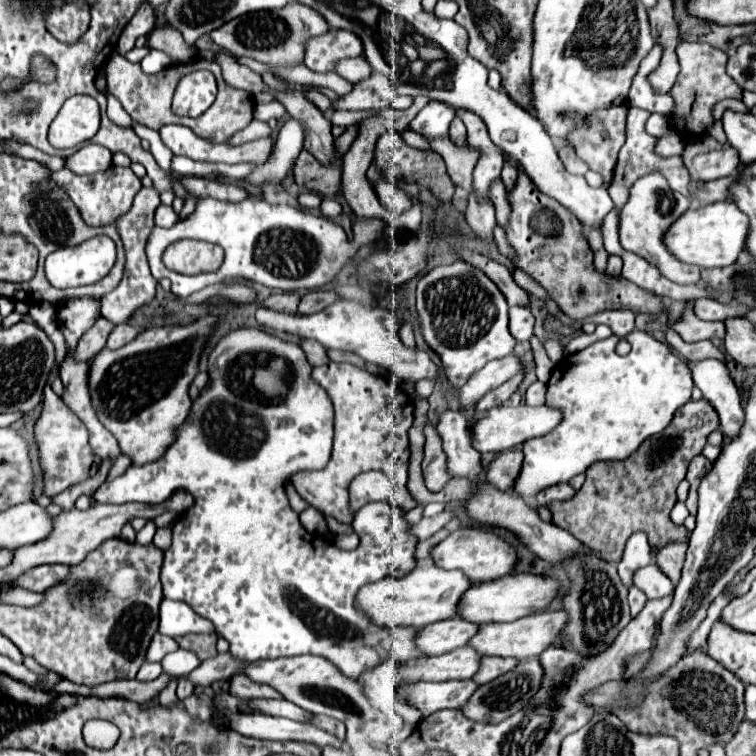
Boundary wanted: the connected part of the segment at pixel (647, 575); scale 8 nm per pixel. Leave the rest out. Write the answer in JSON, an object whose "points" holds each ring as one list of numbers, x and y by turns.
{"points":[[655,562,633,574,633,586,643,590,647,598,663,598,675,588,667,574]]}

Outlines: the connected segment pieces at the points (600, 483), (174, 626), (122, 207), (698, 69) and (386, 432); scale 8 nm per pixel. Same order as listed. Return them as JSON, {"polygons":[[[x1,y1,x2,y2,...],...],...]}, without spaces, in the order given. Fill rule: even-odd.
{"polygons":[[[707,400,683,404,673,422,653,438,647,438,639,450,625,460,595,462,587,468,587,480,573,498,563,502,549,502,553,524,569,530,585,546,597,550,603,560,617,564,623,554,627,538,635,530,643,530,649,542,657,548,665,542,687,542,687,530,675,526,669,518,673,504,677,502,677,486,685,478,689,462,701,454,707,444,707,436,719,428,719,418]],[[165,598,159,612,159,632,175,638,193,632,213,632,213,624,207,618,201,618,191,606,185,606,185,602]],[[111,166,109,170,97,172,93,176,79,176,79,174,73,174,71,170,63,168,59,172,51,172,51,180,71,196,71,200,75,202,75,206,79,210,83,210,85,222,111,224,117,216,125,214,131,208,135,194,141,190,141,180,133,174,133,170,119,168,119,166]],[[679,40,677,56,679,56,681,72,677,76,675,86,669,92,675,98,675,116,673,118,683,124,685,132,699,136,713,122,713,118,711,118,713,104,723,98,741,98,741,88,733,82,733,78,729,78,729,74,725,70,725,64,727,64,725,52,721,52,709,44]],[[329,362,327,366,313,368,313,380,329,394,335,408,335,440,331,460,321,470,301,470,289,480,303,500,323,514,333,516,343,524,351,524,353,514,349,510,347,486,349,482,367,470,383,470,397,478,397,484,407,482,409,464,409,440,407,430,413,424,413,400,399,388,391,386,385,378,373,376,347,362],[389,396,393,396,393,414,389,410]]]}

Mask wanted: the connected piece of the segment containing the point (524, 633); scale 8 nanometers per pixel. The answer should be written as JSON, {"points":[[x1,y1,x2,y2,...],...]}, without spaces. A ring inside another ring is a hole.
{"points":[[563,610,553,612,537,612,525,618,519,618,515,622,503,622,503,624,485,624,481,626,479,634,469,642,477,652,485,656,513,656,517,660,527,660,533,656,539,656,549,644,557,642,557,634,565,628,565,622,569,622,569,614]]}

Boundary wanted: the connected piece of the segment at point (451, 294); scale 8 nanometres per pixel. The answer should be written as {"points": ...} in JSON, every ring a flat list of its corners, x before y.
{"points":[[469,262,435,266,417,282,417,312,427,346,439,356,447,380,461,388,487,362,505,358,515,348,509,334,509,314,499,288]]}

